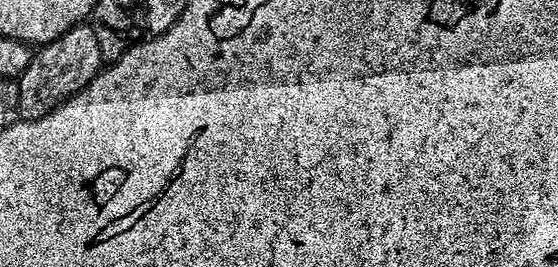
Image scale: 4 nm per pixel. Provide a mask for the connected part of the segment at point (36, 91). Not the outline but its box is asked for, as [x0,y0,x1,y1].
[16,24,103,120]

